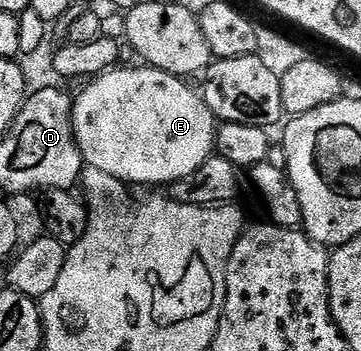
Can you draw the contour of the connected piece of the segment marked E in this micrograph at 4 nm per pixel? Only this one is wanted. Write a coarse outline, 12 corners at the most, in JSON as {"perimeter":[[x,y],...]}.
{"perimeter":[[150,66],[74,99],[88,169],[127,186],[189,179],[217,117]]}

